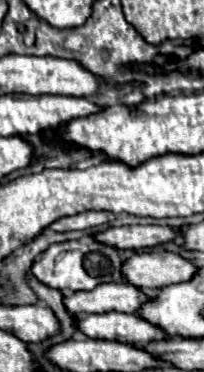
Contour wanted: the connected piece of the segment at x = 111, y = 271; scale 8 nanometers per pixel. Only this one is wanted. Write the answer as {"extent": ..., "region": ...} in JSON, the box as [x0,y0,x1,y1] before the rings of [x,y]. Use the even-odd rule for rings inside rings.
{"extent":[32,237,128,295],"region":[[[82,237],[78,241],[64,241],[50,245],[40,259],[34,261],[32,273],[36,279],[46,283],[48,287],[60,289],[64,295],[78,291],[92,291],[100,283],[120,283],[124,279],[122,265],[128,259],[128,251],[108,247],[92,237]]]}

